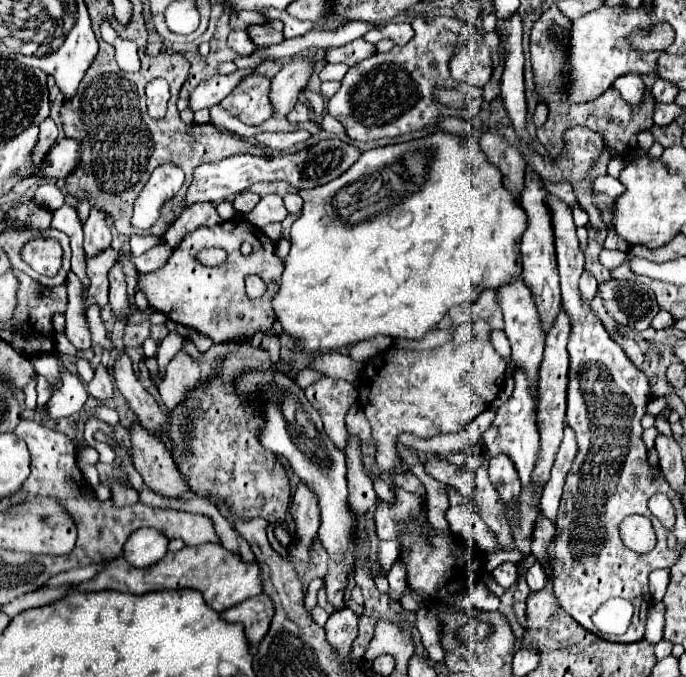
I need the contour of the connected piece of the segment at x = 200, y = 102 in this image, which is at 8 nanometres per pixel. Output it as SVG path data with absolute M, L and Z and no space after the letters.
M238 69L232 75L214 75L214 77L202 81L190 95L188 109L192 113L196 113L200 109L210 109L212 105L218 105L250 73L252 73L252 69Z

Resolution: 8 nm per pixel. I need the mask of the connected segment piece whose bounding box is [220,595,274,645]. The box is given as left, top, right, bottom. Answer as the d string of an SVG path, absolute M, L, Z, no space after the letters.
M256 595L220 613L224 621L244 625L244 635L250 645L256 645L264 639L264 635L270 629L272 615L274 615L274 607L266 595Z

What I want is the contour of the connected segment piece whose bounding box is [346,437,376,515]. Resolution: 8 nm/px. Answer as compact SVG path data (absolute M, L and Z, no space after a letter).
M350 437L348 439L348 453L346 453L346 461L348 461L348 491L350 491L350 507L352 513L366 513L374 501L376 501L376 493L372 487L372 479L364 473L362 461L360 461L360 443Z

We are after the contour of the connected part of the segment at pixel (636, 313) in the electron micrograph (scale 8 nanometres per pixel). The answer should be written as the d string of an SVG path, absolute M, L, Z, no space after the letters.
M608 279L606 283L600 283L598 289L604 299L606 311L610 311L618 325L644 331L652 325L654 315L660 311L656 297L652 295L648 285L636 281L620 283L616 279Z

